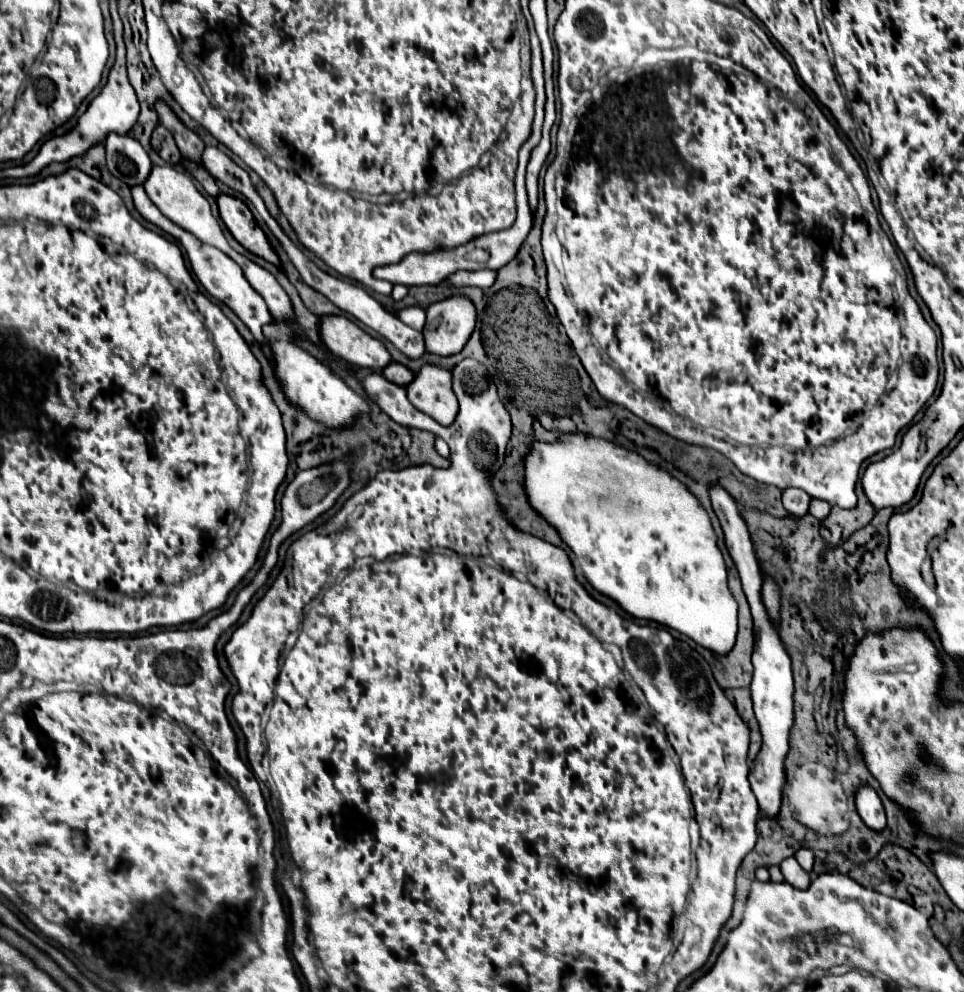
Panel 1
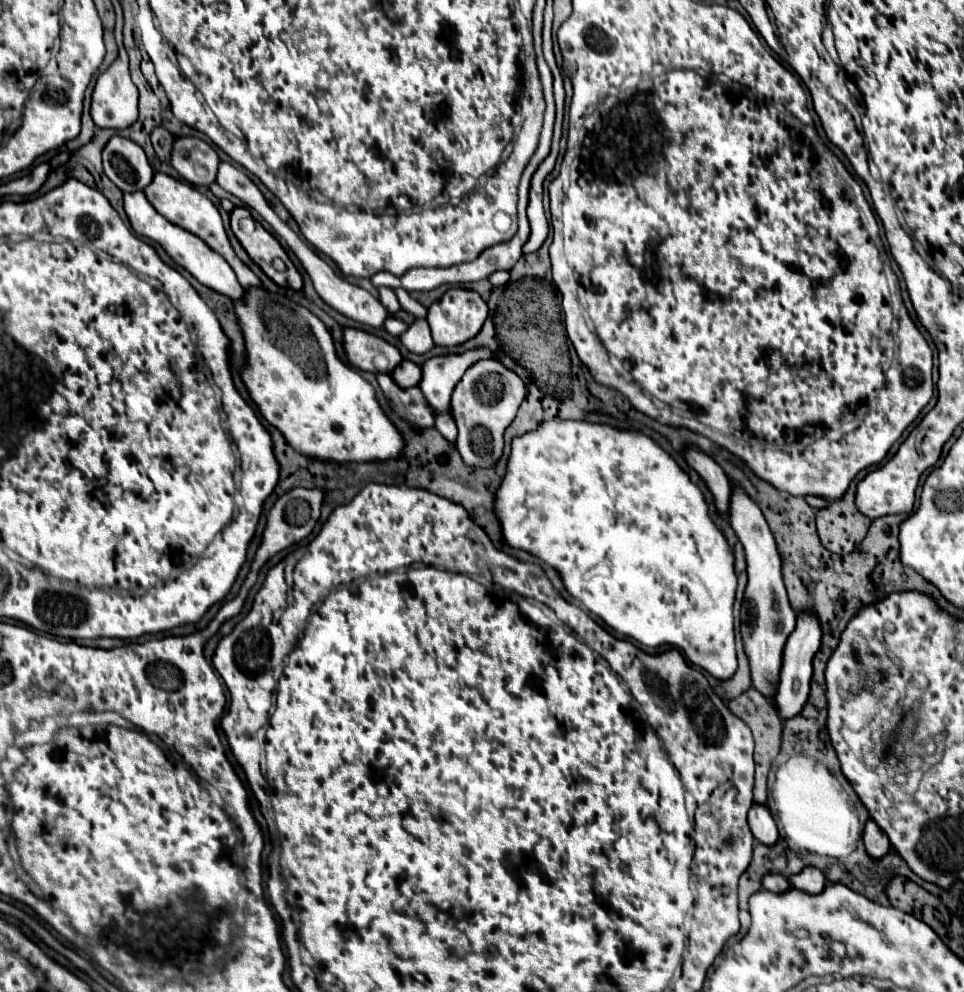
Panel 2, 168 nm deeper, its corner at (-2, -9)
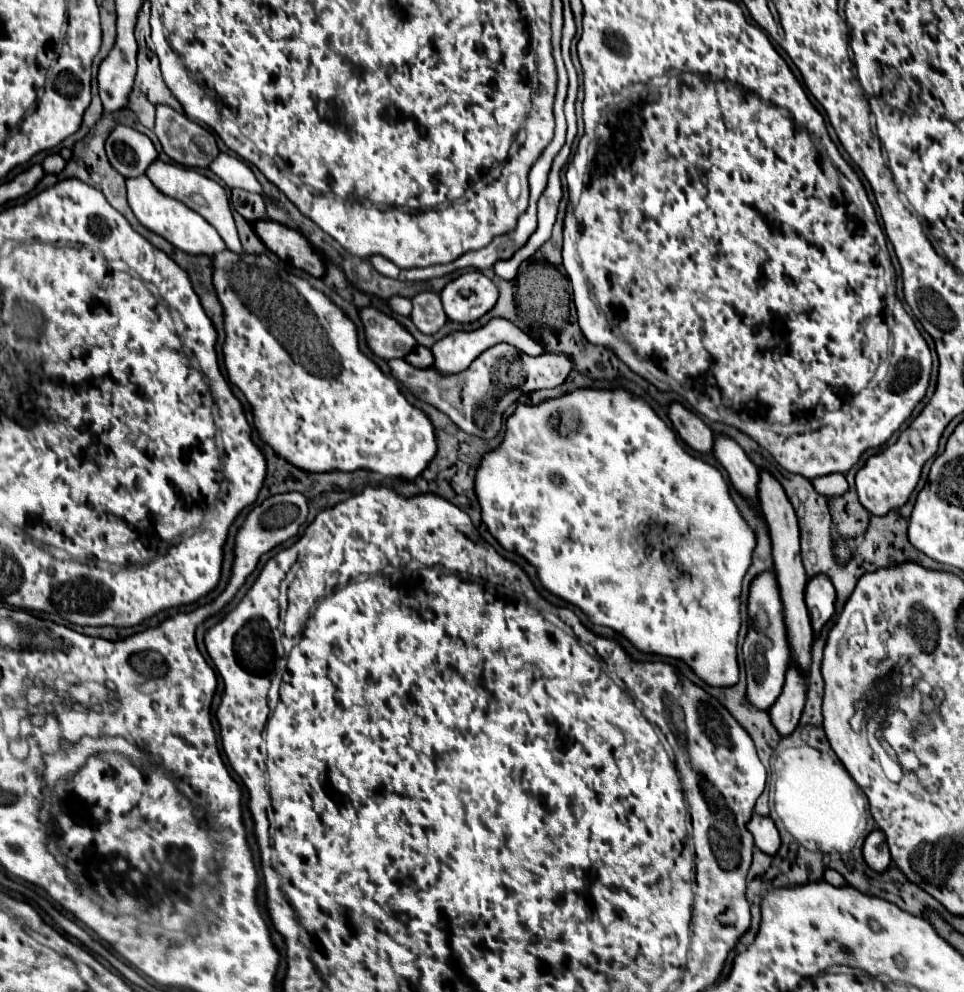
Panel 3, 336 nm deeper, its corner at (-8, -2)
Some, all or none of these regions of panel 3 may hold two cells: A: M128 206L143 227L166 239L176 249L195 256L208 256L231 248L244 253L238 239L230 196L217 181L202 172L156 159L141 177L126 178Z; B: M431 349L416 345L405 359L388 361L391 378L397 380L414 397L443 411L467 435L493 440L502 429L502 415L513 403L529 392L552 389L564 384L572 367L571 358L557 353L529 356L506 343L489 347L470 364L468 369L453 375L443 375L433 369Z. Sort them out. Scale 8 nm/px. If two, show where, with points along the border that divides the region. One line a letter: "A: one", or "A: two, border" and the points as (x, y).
A: two, border (144, 174), (158, 190), (195, 210), (219, 234), (227, 247)
B: two, border (404, 360), (419, 368), (432, 367)

